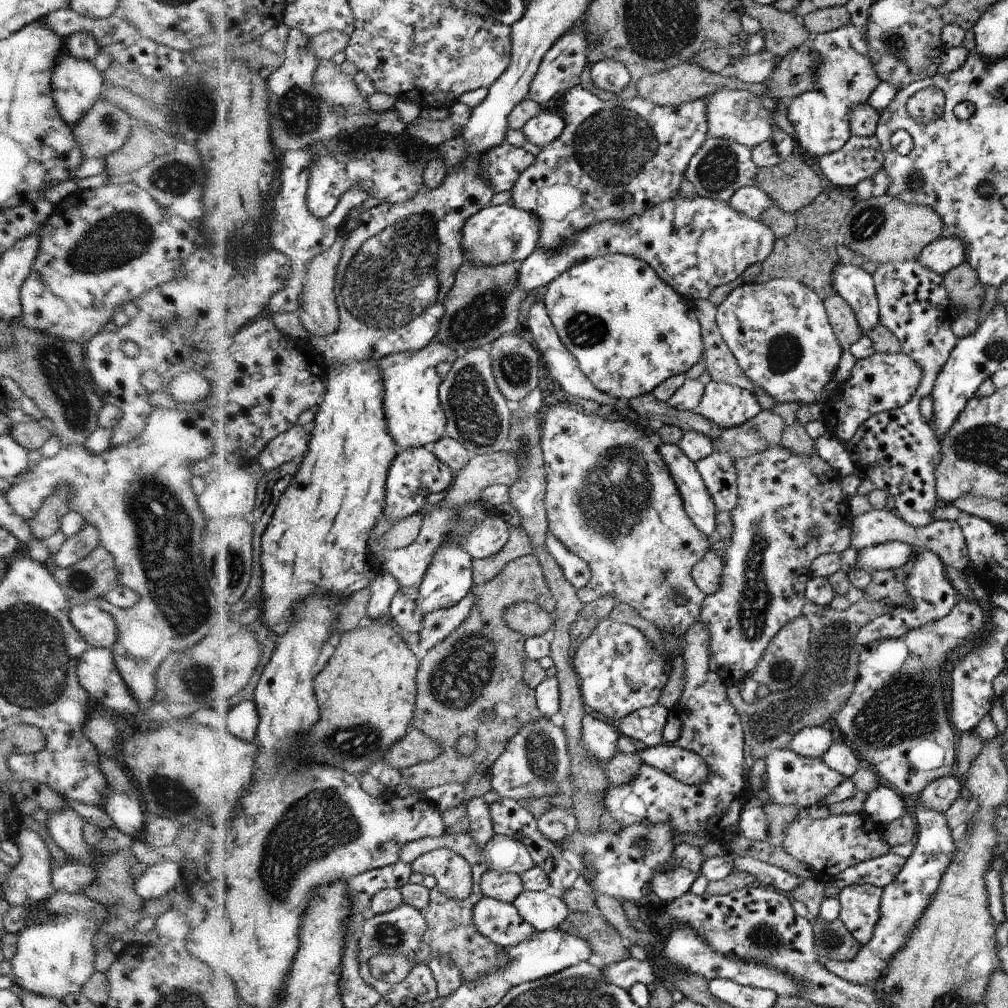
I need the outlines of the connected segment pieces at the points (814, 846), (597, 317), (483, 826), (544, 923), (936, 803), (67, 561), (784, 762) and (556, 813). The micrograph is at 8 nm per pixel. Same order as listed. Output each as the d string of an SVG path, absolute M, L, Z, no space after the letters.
M860 813L830 815L825 819L811 819L802 814L785 828L783 847L790 856L812 870L826 872L828 878L836 878L851 866L890 853L892 846L882 836L881 829L868 831Z
M614 253L610 255L604 255L601 257L591 258L576 263L573 267L565 270L558 278L555 278L550 284L542 290L543 303L548 313L548 318L552 321L562 344L572 353L572 356L576 358L580 370L584 373L584 376L593 382L594 386L602 392L606 392L612 396L612 398L627 398L628 400L642 396L645 392L652 392L657 389L660 384L674 375L684 375L684 372L688 372L702 356L702 324L698 324L696 314L694 314L694 308L690 308L686 304L686 300L682 296L678 296L678 292L671 287L668 283L665 283L663 279L656 274L653 267L650 267L642 259L634 258L632 255L626 255L624 253Z
M474 796L466 802L466 810L470 820L469 834L472 834L482 847L495 836L494 823L491 821L490 805L483 796Z
M523 891L512 904L520 916L538 932L556 929L570 913L562 897L558 898L545 891Z
M952 774L933 780L920 792L917 801L930 810L946 815L946 811L956 802L962 790L962 785L956 779L955 774Z
M86 522L80 532L68 537L60 550L51 556L56 568L66 568L86 558L94 548L100 546L100 532L96 526Z
M788 747L778 749L769 754L765 759L765 785L764 790L770 798L770 802L782 805L794 804L800 811L809 806L820 805L824 798L830 796L839 786L840 782L847 780L847 776L824 762L823 758L804 758L796 754L795 750Z
M553 807L544 812L542 816L536 818L540 832L562 851L560 839L570 836L577 829L576 817L574 817L573 807L557 808Z

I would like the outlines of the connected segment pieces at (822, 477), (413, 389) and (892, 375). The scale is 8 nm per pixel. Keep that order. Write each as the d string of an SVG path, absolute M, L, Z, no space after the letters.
M776 444L764 452L753 454L750 457L737 460L738 465L738 483L739 483L739 504L730 511L732 517L732 536L728 542L721 544L718 548L724 561L723 582L718 592L707 595L703 602L702 622L708 624L708 630L711 631L711 662L710 667L714 673L717 673L727 684L743 684L746 677L750 676L752 670L756 668L759 661L762 660L767 646L774 640L779 630L792 622L795 618L802 616L802 607L807 602L805 590L812 577L811 566L824 553L841 554L846 548L851 546L851 526L853 515L851 514L850 499L844 493L842 487L842 476L838 470L835 470L826 459L820 458L818 454L812 456L798 456L790 450L786 450L782 444Z
M436 337L428 348L420 352L390 354L379 362L386 382L388 424L399 446L399 454L424 446L431 448L447 436L449 420L442 402L441 386L459 357L457 350Z
M875 352L870 358L856 361L850 378L832 395L827 404L818 410L818 415L825 421L827 433L831 433L845 445L855 436L860 425L871 416L907 405L916 394L923 374L923 368L919 363L914 362L906 353Z

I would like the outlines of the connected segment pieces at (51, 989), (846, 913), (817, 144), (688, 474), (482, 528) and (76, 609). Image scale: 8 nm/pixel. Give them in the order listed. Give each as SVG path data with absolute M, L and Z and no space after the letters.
M84 912L84 914L72 914L71 916L59 914L52 916L48 922L24 927L22 932L17 934L16 953L11 959L12 970L14 972L12 987L19 992L32 992L32 994L38 994L38 996L57 998L61 1001L68 994L80 991L80 988L88 982L92 973L96 971L94 961L96 960L97 952L94 950L94 936L100 932L100 926L102 926L105 920L108 921L108 919L101 919L99 913Z
M852 884L842 888L836 897L841 907L840 920L861 945L874 937L882 913L883 892L883 888L874 885Z
M843 26L840 30L818 33L812 50L820 56L820 66L816 68L814 88L787 102L786 114L794 126L798 153L809 154L813 158L827 157L840 150L851 138L852 110L875 92L882 81L870 54L869 33L862 36L857 26Z
M659 440L658 446L676 486L679 486L680 494L683 495L687 514L704 534L715 538L718 510L695 462L692 462L677 444L666 444Z
M493 510L493 513L472 530L464 541L464 547L471 554L472 559L494 557L508 542L510 526L502 516Z
M88 601L71 607L70 622L90 647L112 649L116 642L116 623L112 614Z

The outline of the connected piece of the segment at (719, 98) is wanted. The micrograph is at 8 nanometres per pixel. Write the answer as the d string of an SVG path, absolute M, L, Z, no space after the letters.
M719 90L708 97L707 119L708 134L710 137L733 140L749 148L767 141L775 130L772 112L766 109L759 101L759 94L745 90Z

